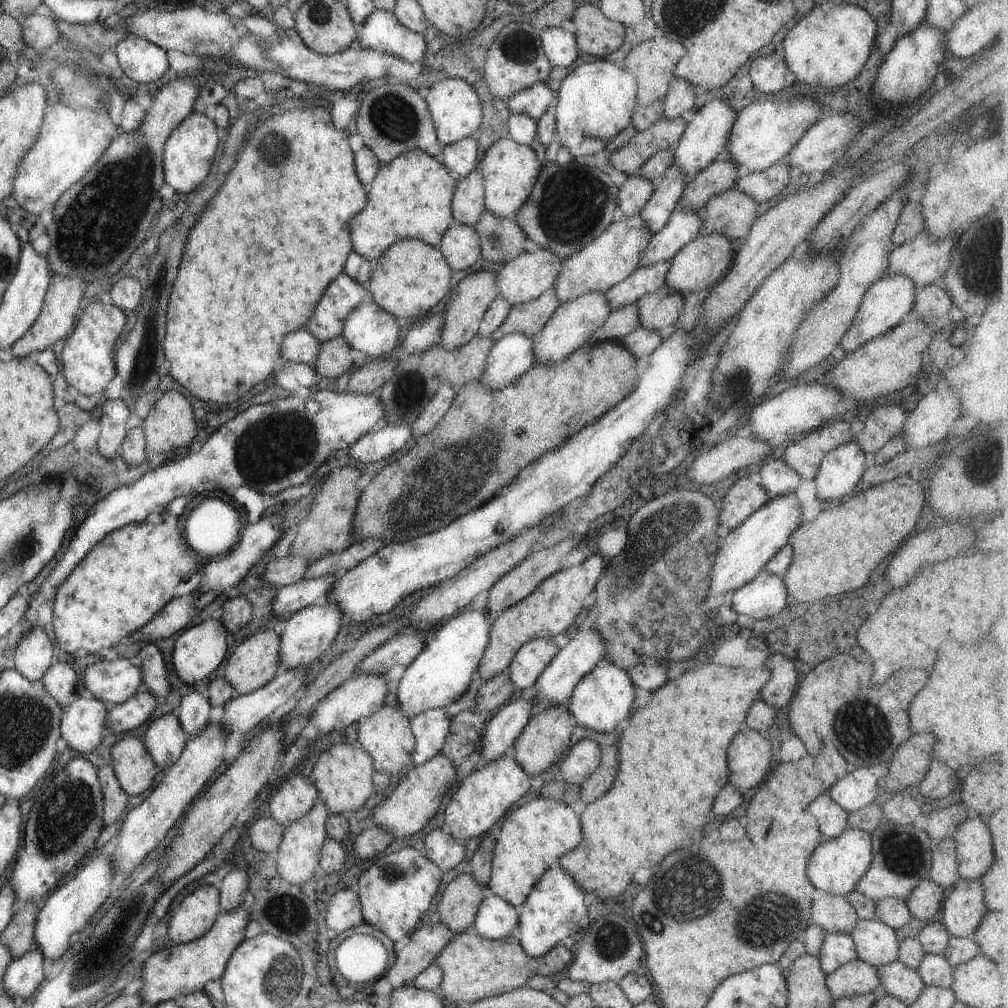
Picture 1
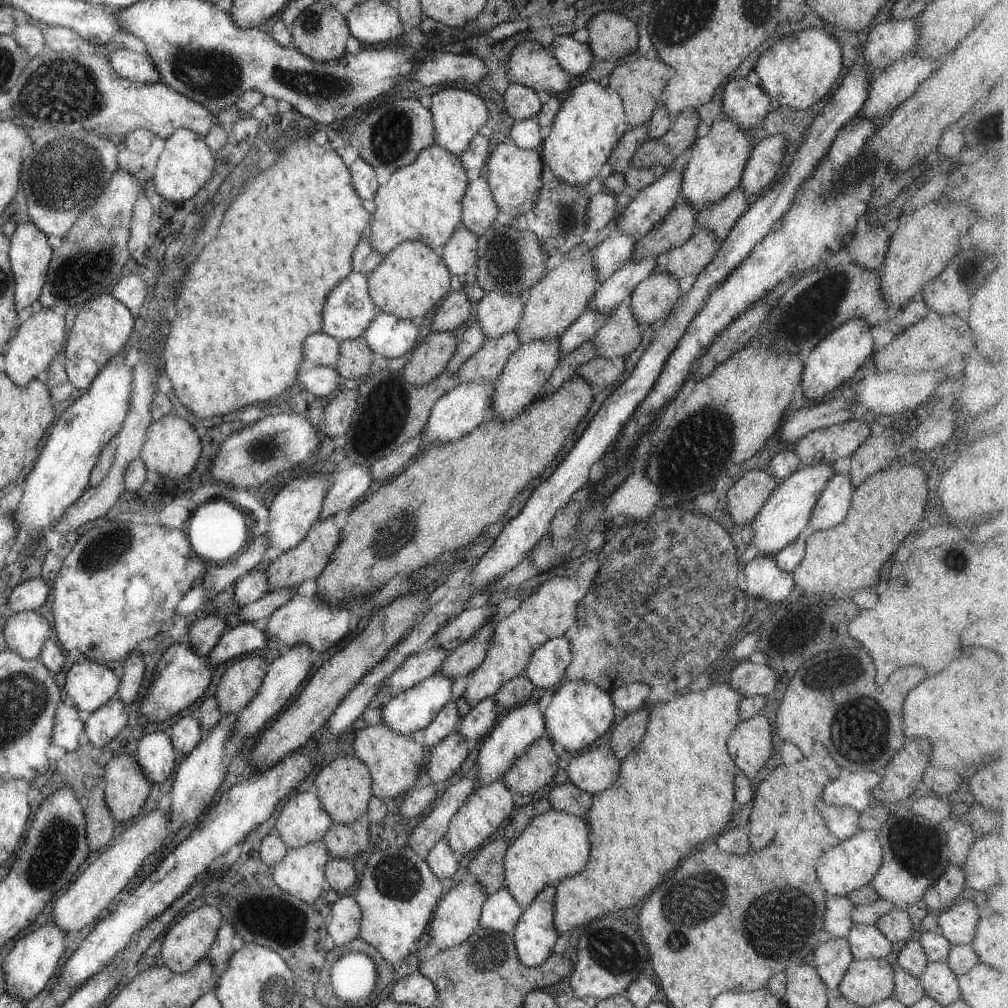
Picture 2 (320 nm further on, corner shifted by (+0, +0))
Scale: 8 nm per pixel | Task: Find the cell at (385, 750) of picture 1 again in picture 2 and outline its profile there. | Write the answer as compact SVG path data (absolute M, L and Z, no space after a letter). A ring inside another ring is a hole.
M382 722L368 724L353 734L353 757L367 767L370 774L371 798L366 806L367 820L379 824L385 816L383 798L401 798L415 784L418 772L422 770L426 759L424 746L413 739L413 735L402 735L389 730Z

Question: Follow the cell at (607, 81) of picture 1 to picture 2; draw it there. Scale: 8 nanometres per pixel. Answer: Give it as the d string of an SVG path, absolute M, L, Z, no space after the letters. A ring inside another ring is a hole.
M585 81L575 86L569 96L560 104L553 122L550 124L549 135L541 141L540 156L551 174L561 182L572 187L586 187L589 180L599 177L601 168L606 166L607 157L611 154L616 142L629 129L624 119L624 108L619 95L608 89L604 82Z

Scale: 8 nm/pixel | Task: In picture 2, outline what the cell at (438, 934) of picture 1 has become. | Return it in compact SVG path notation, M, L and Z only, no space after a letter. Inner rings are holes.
M463 878L458 884L454 885L443 898L440 898L435 905L430 918L429 945L437 946L437 950L449 948L463 942L478 925L478 918L483 903L488 899L488 894L480 887L477 881Z

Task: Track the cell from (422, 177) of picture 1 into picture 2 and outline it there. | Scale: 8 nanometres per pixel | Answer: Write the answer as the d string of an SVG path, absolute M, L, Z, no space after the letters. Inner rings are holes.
M435 143L419 151L413 162L398 168L390 174L383 186L377 187L372 198L375 211L370 214L367 226L369 234L366 234L366 238L369 246L384 255L403 241L419 241L438 252L453 231L460 227L460 200L468 185L465 171L459 157Z

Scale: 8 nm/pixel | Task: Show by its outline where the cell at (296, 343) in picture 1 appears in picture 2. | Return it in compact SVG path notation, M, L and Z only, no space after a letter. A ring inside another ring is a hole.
M322 331L307 336L303 342L303 361L307 365L322 365L334 368L339 359L340 342Z

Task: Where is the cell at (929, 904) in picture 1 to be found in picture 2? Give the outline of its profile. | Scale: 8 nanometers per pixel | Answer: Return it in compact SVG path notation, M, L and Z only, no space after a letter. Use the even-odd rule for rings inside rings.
M949 864L923 893L921 902L925 904L928 911L942 911L957 901L965 888L964 882L962 868Z

